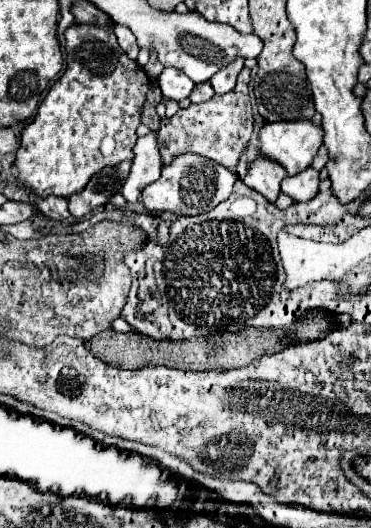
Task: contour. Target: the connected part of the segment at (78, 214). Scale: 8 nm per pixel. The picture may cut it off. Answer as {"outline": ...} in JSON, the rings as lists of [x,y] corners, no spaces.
{"outline":[[[74,193],[68,197],[68,211],[76,217],[76,219],[82,219],[86,213],[90,213],[94,207],[90,203],[86,203],[84,199],[84,193]]]}

